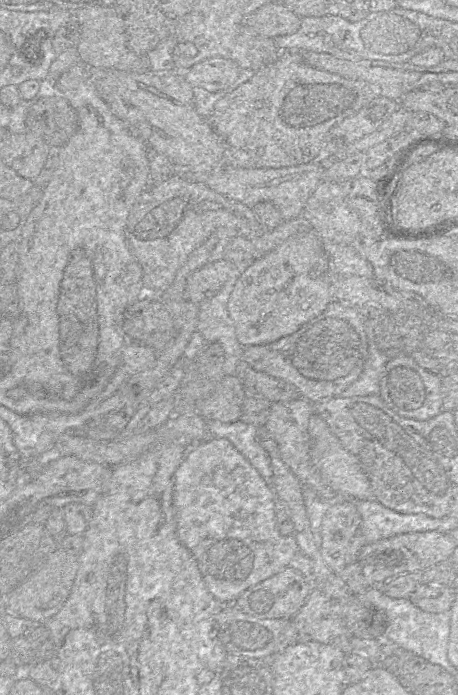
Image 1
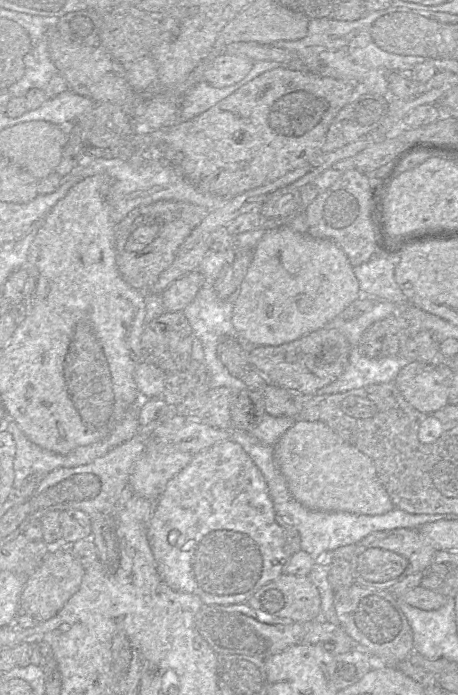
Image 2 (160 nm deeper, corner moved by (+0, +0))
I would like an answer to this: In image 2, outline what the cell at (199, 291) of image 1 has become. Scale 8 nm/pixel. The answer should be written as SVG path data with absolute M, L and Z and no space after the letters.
M198 270L175 280L162 293L164 310L183 311L196 297L204 283L204 276Z

